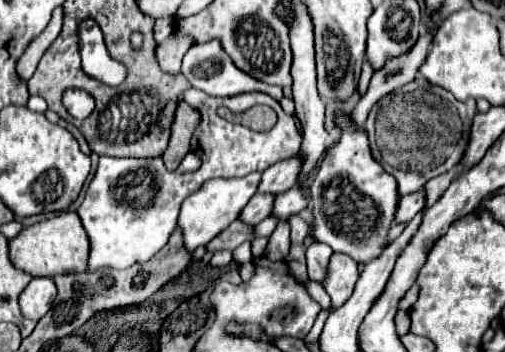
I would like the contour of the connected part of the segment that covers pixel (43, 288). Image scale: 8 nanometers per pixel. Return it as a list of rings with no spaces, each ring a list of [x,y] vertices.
[[[34,277],[28,287],[20,293],[20,311],[22,317],[38,321],[44,317],[44,313],[50,309],[52,301],[56,297],[56,285],[48,277]]]

